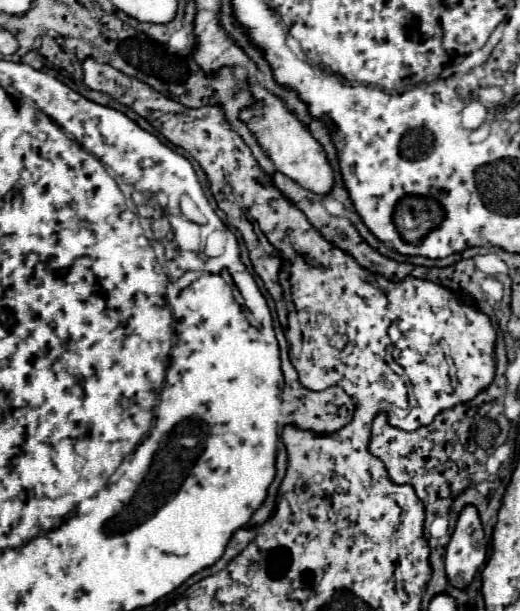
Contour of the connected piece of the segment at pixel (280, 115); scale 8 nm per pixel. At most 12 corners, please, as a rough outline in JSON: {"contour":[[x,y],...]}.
{"contour":[[253,83],[241,119],[277,171],[327,195],[321,143],[279,97]]}

